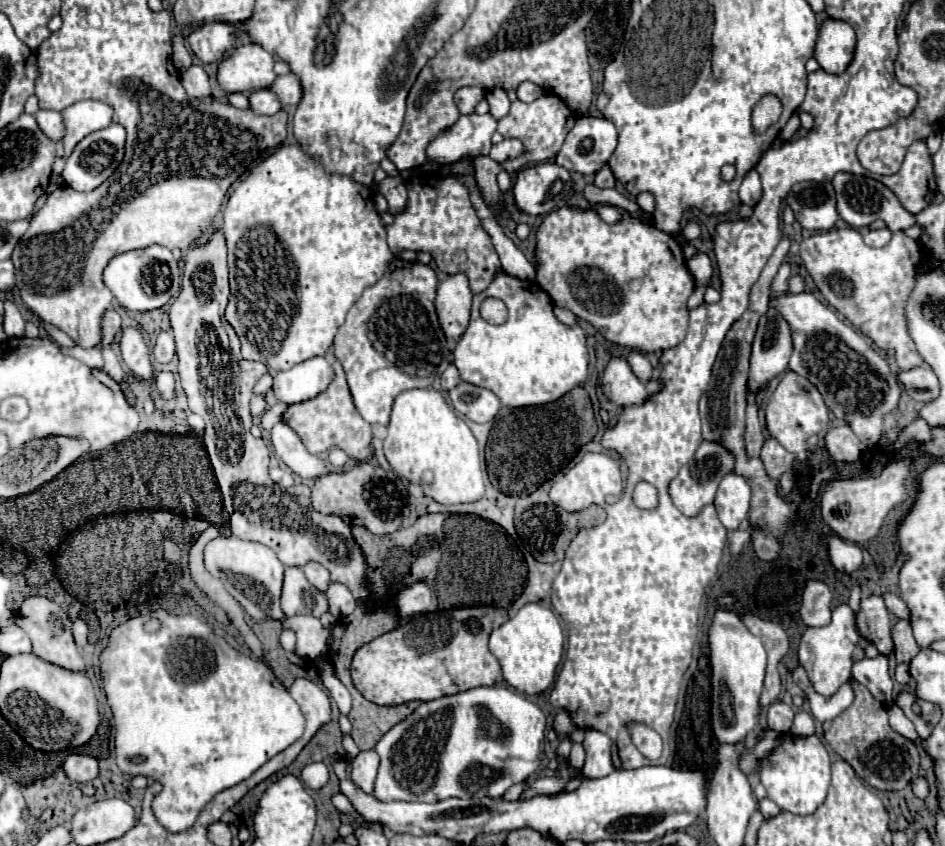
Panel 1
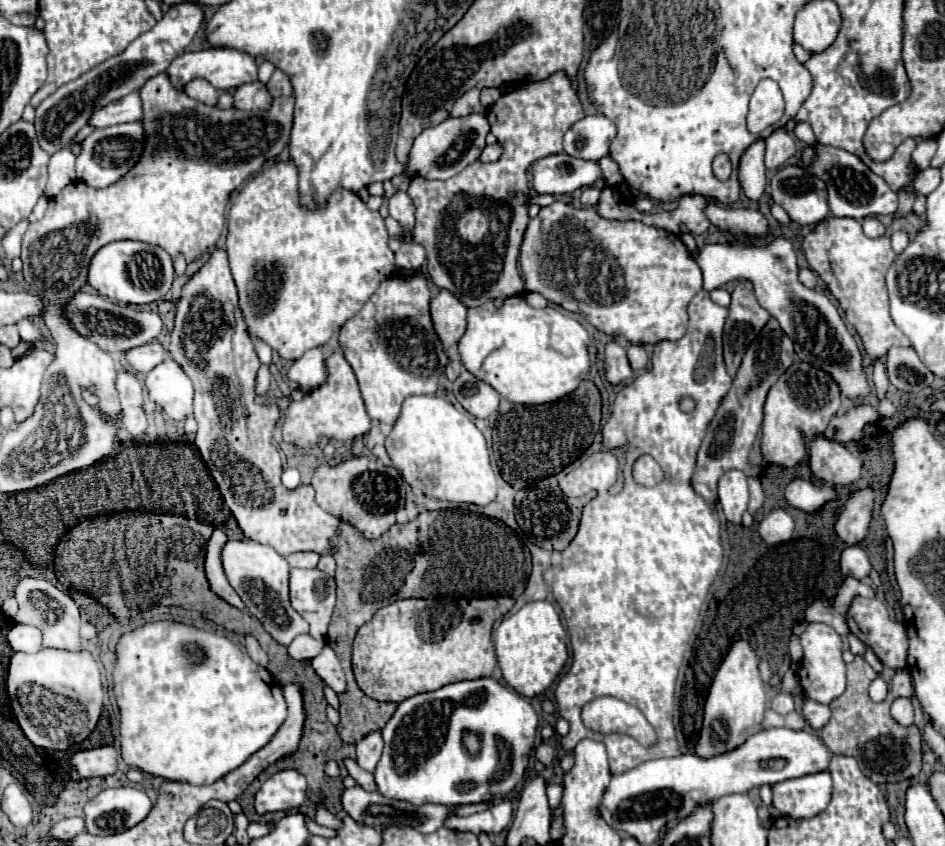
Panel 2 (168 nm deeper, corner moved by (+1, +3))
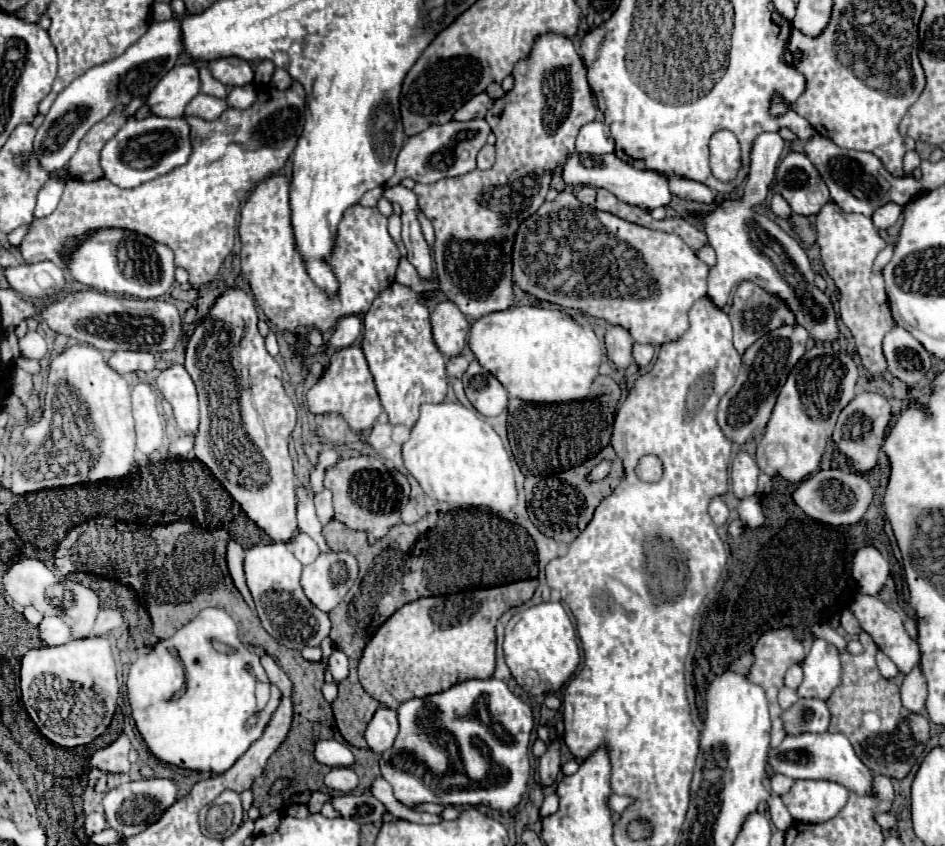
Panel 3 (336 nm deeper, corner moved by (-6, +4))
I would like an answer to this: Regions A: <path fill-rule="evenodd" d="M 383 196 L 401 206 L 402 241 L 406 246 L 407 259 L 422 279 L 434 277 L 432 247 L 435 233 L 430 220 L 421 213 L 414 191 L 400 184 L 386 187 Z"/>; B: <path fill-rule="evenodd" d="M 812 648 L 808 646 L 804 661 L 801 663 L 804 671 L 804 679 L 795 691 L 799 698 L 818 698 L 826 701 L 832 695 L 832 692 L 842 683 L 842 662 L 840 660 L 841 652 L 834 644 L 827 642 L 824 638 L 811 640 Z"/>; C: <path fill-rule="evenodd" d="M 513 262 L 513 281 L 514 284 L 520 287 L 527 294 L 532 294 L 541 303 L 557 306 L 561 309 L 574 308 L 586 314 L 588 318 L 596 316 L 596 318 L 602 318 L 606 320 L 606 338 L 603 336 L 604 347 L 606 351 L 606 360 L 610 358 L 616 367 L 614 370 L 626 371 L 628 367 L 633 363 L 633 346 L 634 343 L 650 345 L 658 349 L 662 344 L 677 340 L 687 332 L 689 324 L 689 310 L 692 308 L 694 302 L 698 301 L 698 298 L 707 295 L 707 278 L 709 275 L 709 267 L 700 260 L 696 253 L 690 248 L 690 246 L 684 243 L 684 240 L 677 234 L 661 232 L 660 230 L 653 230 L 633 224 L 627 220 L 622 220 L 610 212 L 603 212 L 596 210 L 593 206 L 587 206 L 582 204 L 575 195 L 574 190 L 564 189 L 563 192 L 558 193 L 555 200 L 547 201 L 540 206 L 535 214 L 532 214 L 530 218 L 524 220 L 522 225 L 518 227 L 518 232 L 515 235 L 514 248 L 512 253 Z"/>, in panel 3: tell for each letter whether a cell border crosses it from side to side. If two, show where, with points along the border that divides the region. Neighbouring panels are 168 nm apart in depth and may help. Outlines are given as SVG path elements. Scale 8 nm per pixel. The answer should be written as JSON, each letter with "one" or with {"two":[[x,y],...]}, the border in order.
{"A":{"two":[[420,212],[418,220],[421,232],[425,242],[431,248]]},"B":"one","C":{"two":[[608,326],[612,324],[623,327],[635,342]]}}

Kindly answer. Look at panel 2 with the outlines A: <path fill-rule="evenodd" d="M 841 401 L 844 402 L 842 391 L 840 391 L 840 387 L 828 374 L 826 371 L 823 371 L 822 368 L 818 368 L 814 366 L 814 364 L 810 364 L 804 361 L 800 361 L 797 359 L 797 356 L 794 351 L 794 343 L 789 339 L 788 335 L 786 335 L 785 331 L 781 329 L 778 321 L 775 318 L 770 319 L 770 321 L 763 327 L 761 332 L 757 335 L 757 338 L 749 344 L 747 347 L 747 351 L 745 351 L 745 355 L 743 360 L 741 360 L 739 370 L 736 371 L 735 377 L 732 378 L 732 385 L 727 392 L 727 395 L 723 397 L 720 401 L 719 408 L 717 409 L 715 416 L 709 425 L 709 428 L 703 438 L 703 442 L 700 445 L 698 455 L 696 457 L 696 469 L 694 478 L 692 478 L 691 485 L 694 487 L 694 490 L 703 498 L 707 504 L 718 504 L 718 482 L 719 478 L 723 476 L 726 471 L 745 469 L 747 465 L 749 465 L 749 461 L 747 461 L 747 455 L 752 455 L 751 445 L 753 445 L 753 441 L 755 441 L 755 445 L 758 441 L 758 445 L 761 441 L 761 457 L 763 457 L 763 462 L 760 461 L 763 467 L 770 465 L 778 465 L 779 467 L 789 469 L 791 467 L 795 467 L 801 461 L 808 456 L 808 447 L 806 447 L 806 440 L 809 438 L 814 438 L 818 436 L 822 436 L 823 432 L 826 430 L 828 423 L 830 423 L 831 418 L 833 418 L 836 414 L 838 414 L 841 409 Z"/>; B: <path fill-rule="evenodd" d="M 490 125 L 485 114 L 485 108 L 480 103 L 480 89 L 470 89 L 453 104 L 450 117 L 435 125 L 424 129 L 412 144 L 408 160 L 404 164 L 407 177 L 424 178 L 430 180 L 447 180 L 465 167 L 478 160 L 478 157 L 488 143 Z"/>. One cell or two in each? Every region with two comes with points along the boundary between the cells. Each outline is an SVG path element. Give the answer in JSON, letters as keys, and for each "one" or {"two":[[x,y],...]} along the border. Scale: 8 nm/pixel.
{"A":{"two":[[796,358],[767,391],[758,440]]},"B":{"two":[[484,113],[475,112],[464,116],[450,116]]}}

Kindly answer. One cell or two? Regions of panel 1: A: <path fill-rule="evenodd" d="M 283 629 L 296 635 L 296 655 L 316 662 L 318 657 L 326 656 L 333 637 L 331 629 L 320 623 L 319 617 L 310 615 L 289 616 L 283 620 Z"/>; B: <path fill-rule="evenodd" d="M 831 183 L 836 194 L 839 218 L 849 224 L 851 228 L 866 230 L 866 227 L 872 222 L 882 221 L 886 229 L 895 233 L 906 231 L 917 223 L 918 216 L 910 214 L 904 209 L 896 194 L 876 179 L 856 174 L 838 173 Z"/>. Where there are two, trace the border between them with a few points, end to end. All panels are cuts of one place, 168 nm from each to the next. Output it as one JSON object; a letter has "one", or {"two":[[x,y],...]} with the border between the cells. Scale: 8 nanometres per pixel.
{"A":"one","B":"one"}

